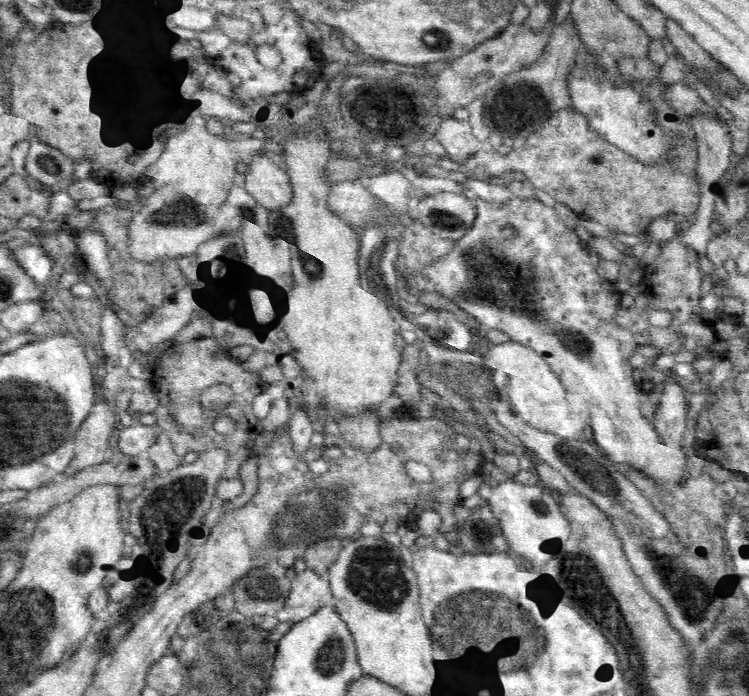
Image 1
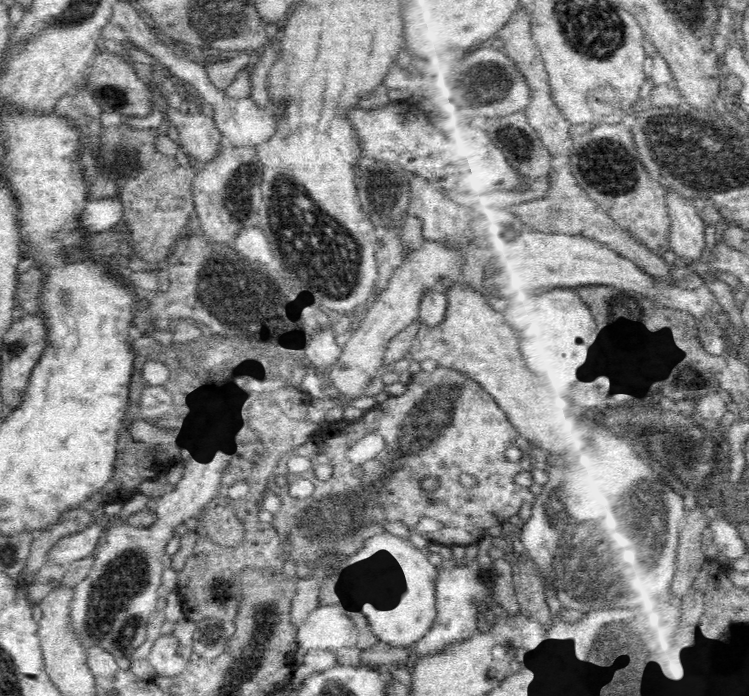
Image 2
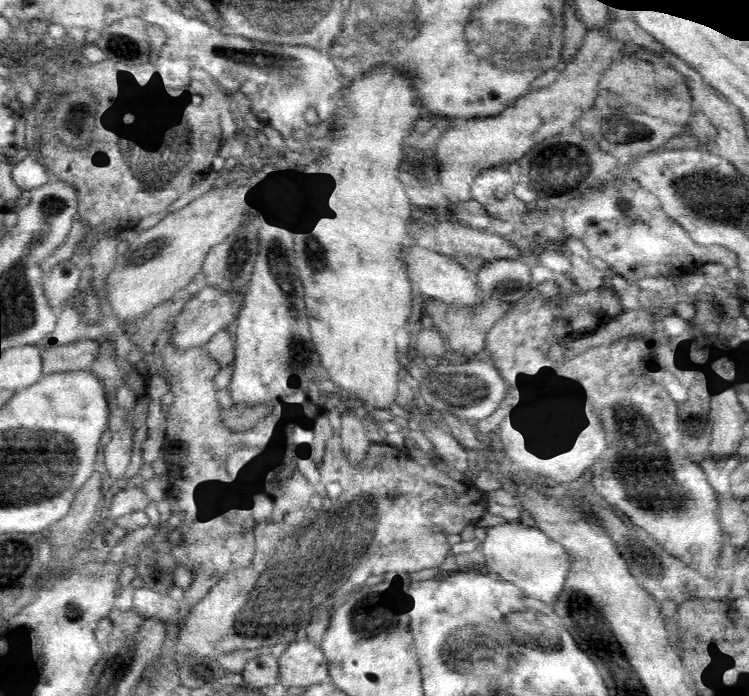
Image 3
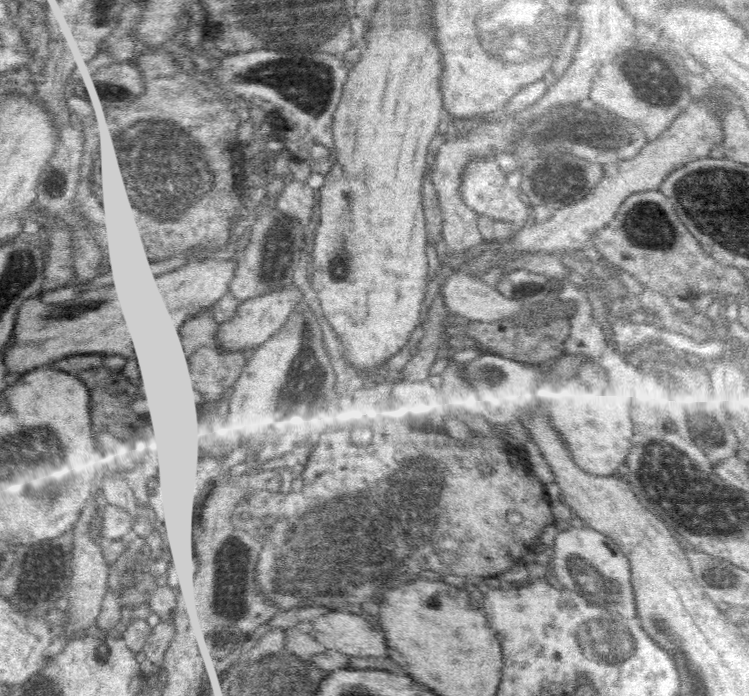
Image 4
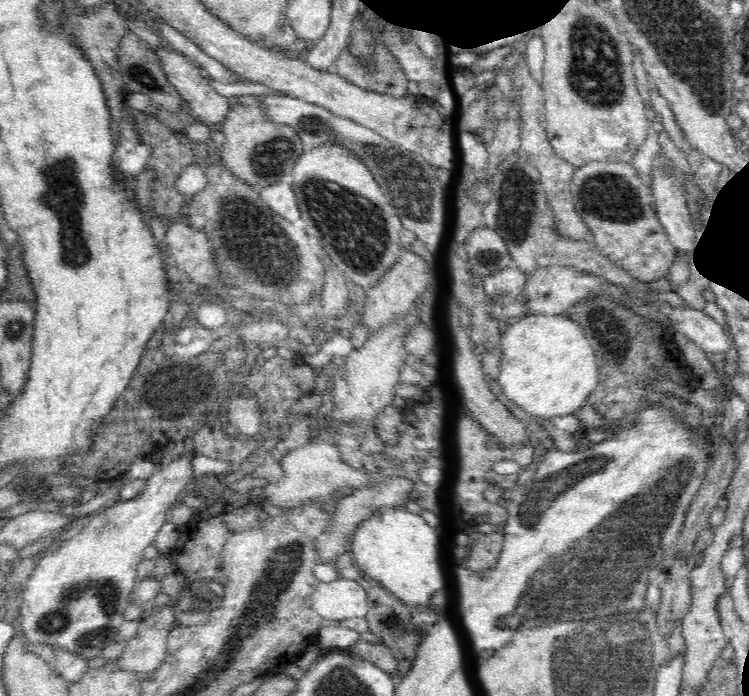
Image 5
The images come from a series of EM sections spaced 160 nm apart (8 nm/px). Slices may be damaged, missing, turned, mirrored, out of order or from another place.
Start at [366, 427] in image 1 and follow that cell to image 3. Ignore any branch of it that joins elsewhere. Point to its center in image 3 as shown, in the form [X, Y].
[355, 442]

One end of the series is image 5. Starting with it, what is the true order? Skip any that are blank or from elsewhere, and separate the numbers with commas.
5, 2, 4, 3, 1

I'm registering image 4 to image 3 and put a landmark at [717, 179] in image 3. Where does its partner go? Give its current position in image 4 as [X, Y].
[726, 180]

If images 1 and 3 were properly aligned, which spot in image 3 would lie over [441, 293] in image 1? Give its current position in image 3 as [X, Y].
[467, 356]

